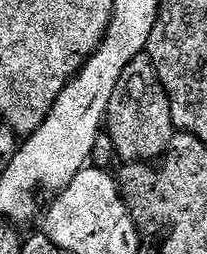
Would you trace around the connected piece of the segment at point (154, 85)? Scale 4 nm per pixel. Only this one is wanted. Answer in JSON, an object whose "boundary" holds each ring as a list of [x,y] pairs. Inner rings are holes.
{"boundary":[[[148,52],[135,55],[135,59],[131,59],[131,63],[123,67],[123,75],[119,75],[115,83],[115,91],[111,95],[103,125],[107,133],[109,129],[108,144],[113,146],[113,152],[118,158],[122,157],[122,162],[152,163],[167,151],[175,132],[171,119],[171,103]]]}

